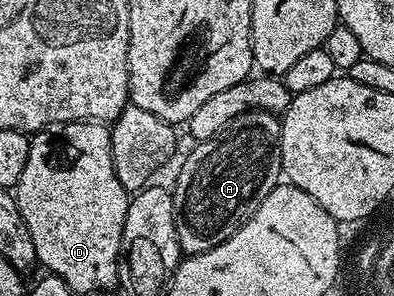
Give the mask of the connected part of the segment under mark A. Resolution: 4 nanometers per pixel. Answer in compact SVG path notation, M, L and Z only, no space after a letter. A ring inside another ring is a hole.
M248 110L246 114L235 116L231 119L229 125L226 126L225 129L219 131L213 138L209 138L205 142L196 143L192 148L194 150L186 156L185 163L182 164L181 171L177 174L177 183L171 186L173 207L175 208L175 232L177 233L179 244L181 245L181 253L185 256L190 254L202 254L226 242L227 239L229 239L229 237L231 237L231 235L233 235L259 208L259 204L263 204L263 200L266 196L276 188L283 178L283 171L281 168L281 123L278 115L268 114L266 110Z

